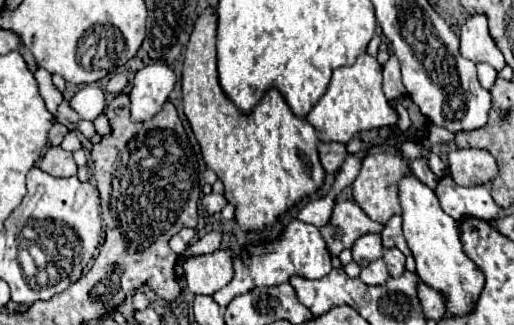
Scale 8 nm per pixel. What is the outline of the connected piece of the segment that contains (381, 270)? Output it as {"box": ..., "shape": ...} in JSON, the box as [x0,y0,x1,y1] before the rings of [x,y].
{"box":[359,259,389,285],"shape":[[[377,259],[373,263],[369,263],[367,267],[363,267],[359,279],[367,285],[383,285],[387,281],[389,273],[387,273],[387,265],[383,259]]]}

